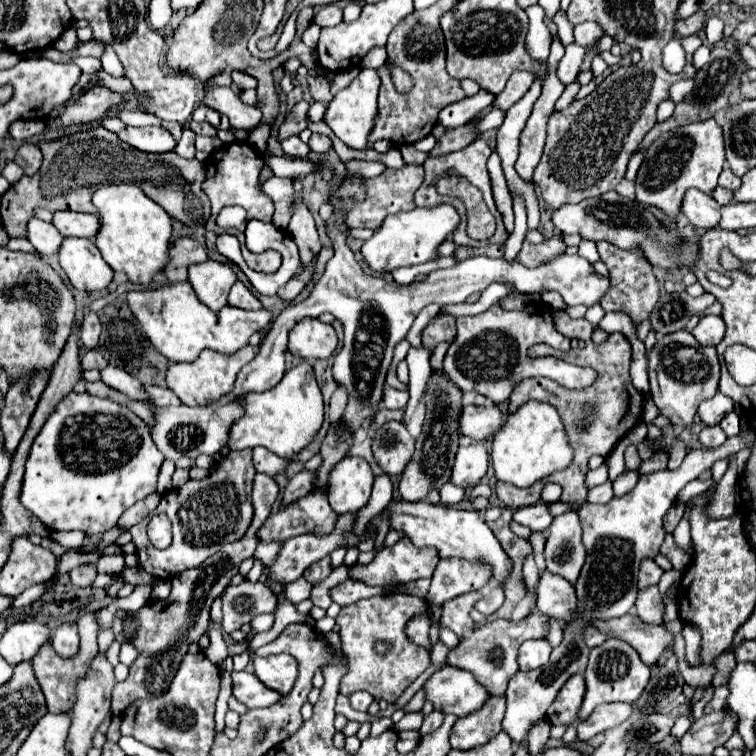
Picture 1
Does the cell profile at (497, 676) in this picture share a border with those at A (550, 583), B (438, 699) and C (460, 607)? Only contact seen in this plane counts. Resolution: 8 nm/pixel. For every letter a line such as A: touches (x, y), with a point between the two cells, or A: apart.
A: touches (542, 613)
B: touches (472, 675)
C: touches (468, 634)

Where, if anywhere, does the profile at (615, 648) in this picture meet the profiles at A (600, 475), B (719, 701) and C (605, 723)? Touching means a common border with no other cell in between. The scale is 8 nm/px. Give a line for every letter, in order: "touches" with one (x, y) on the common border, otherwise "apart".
A: apart
B: apart
C: touches (605, 703)

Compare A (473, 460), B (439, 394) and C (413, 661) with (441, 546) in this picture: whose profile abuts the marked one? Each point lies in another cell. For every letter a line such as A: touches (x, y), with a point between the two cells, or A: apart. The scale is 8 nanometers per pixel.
A: apart
B: touches (413, 502)
C: apart

